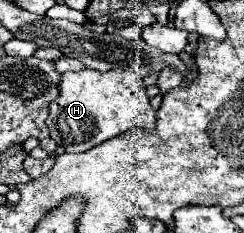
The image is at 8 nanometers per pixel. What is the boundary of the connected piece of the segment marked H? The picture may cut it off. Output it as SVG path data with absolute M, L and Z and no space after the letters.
M88 69L70 71L62 75L58 83L60 95L50 103L50 113L46 125L50 129L50 137L66 149L66 153L82 153L88 151L124 131L134 127L154 129L156 111L150 105L146 95L143 78L128 69L114 69L108 73Z

